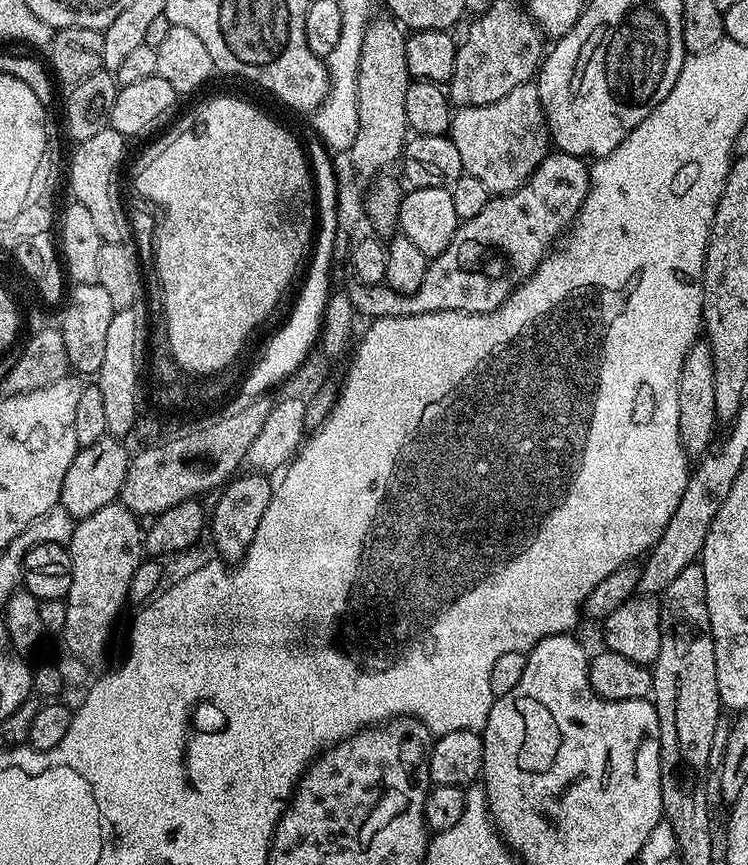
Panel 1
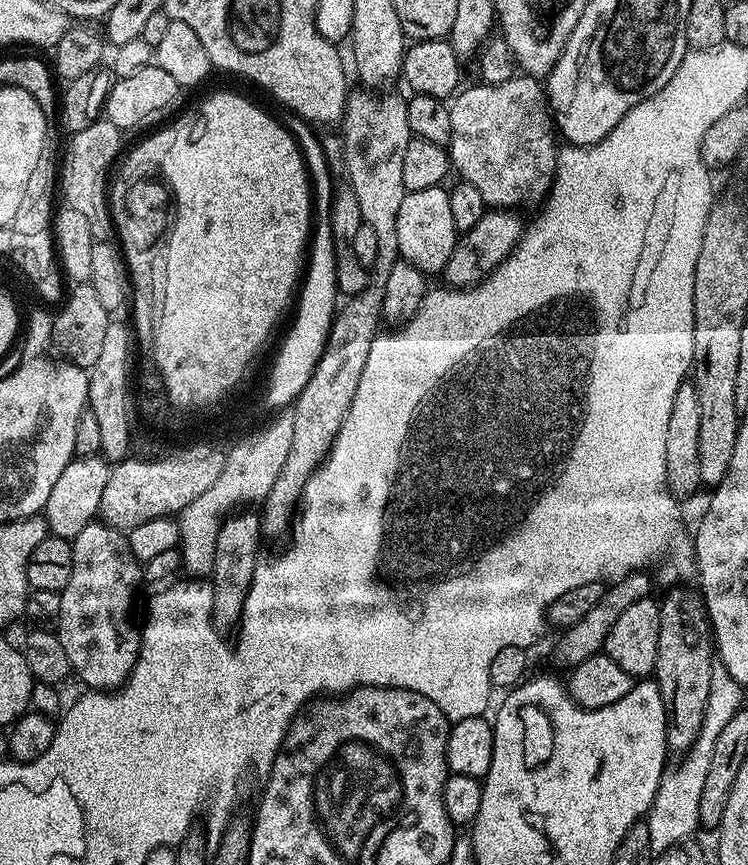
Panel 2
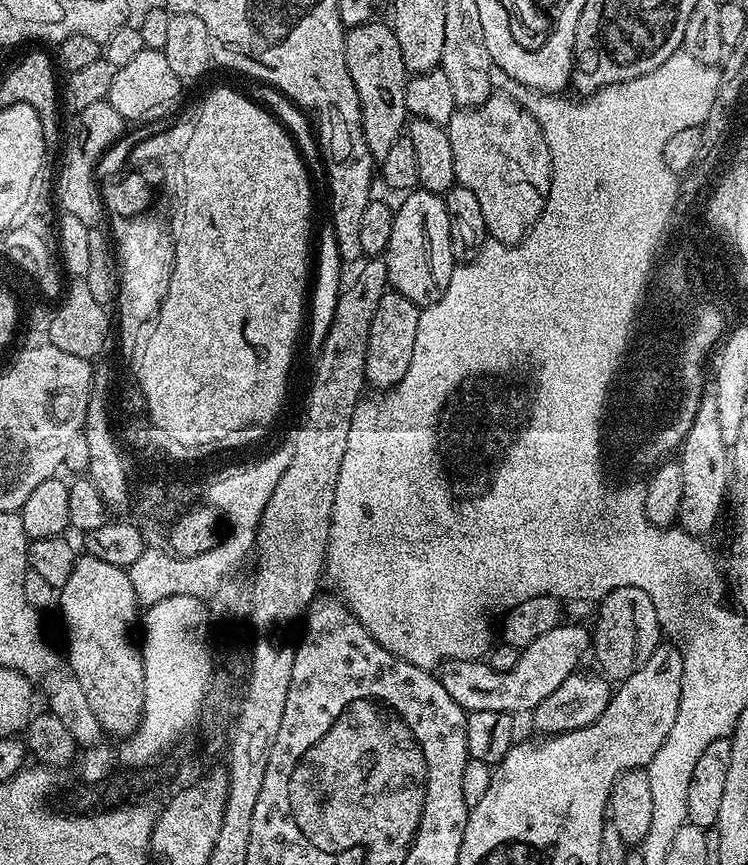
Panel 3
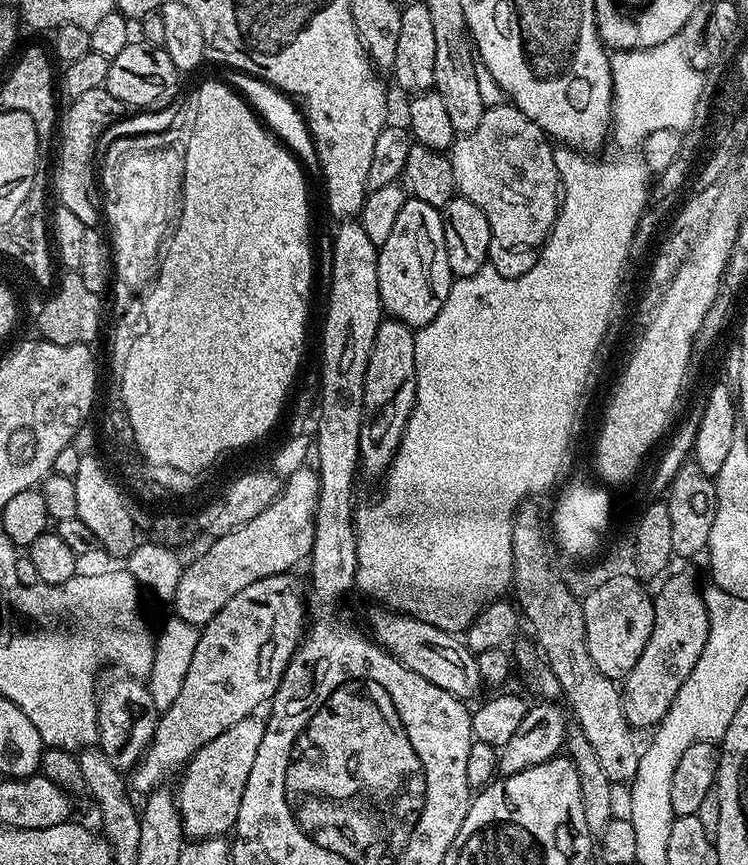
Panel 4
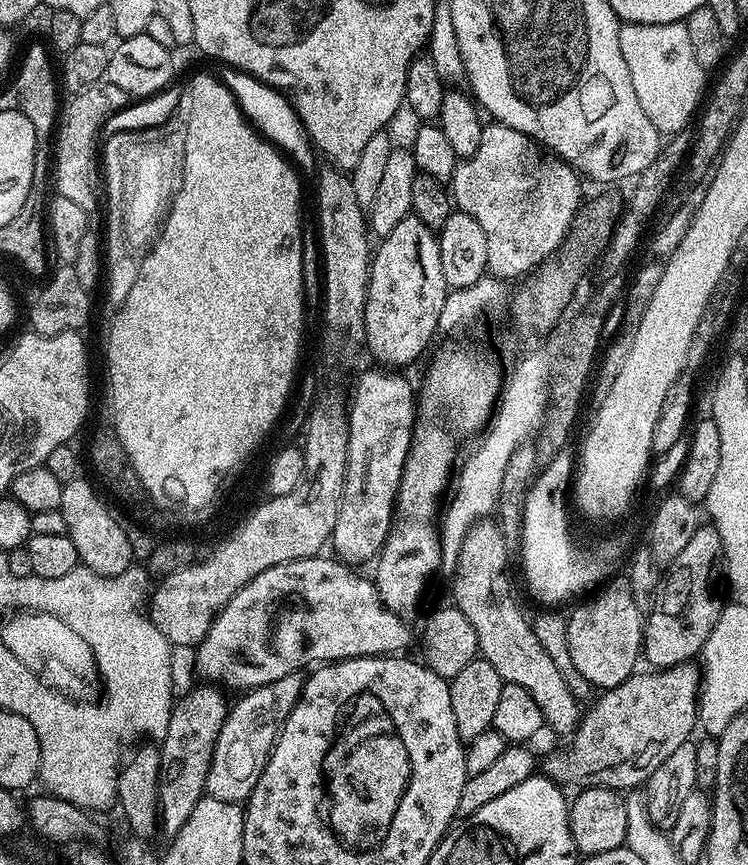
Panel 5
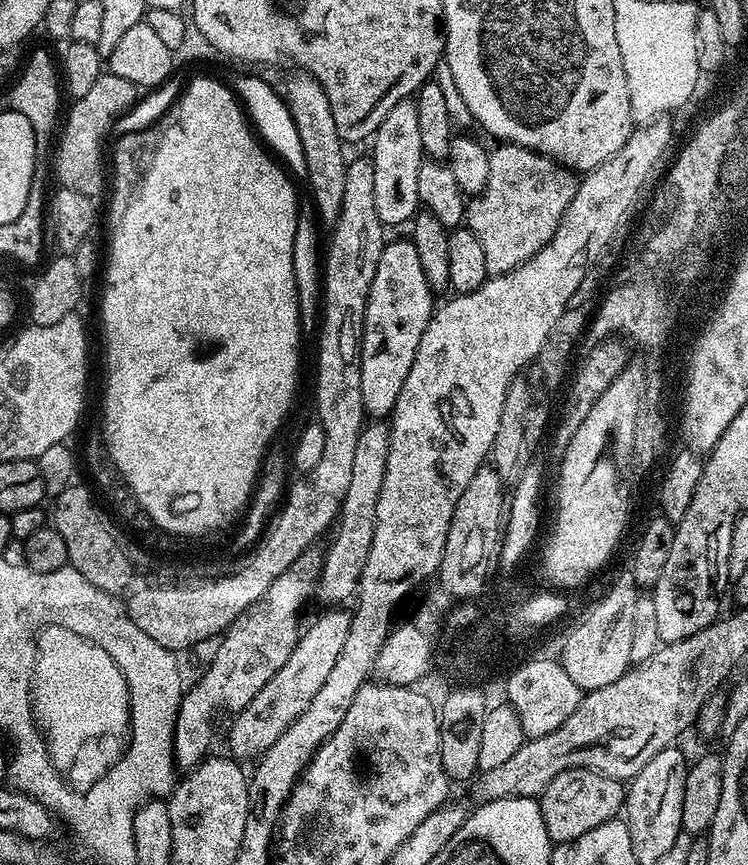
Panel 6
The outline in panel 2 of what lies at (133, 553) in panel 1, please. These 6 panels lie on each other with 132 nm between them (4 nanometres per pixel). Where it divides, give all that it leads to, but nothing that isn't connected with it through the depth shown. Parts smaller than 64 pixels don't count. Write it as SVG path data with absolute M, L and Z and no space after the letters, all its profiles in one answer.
M103 522L88 524L82 534L78 534L72 541L72 553L74 570L70 570L70 582L66 582L63 592L60 593L61 608L54 631L66 649L66 658L70 658L75 679L88 684L84 686L92 690L116 690L128 683L136 665L136 640L130 633L120 629L120 623L127 618L128 611L132 608L136 587L142 581L142 564L128 551L127 539L117 529L109 528Z

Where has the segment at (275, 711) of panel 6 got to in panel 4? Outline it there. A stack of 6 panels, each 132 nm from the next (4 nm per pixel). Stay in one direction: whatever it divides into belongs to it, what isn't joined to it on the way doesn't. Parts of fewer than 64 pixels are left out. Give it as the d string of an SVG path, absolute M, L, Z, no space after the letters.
M248 716L230 726L230 730L218 734L214 742L194 753L183 769L180 792L178 788L175 797L185 837L193 841L210 840L223 837L235 829L238 806L242 806L242 790L246 790L246 782L250 778L254 757L258 754L258 745L264 733L265 721L256 719L260 718Z

